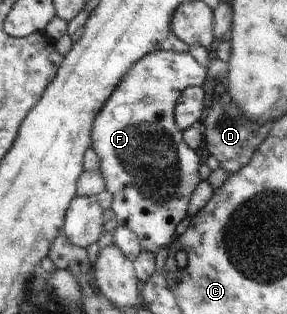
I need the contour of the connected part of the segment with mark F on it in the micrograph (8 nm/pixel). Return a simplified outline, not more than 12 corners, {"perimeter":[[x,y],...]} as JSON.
{"perimeter":[[190,53],[132,65],[94,121],[119,225],[158,255],[202,159],[177,124]]}

